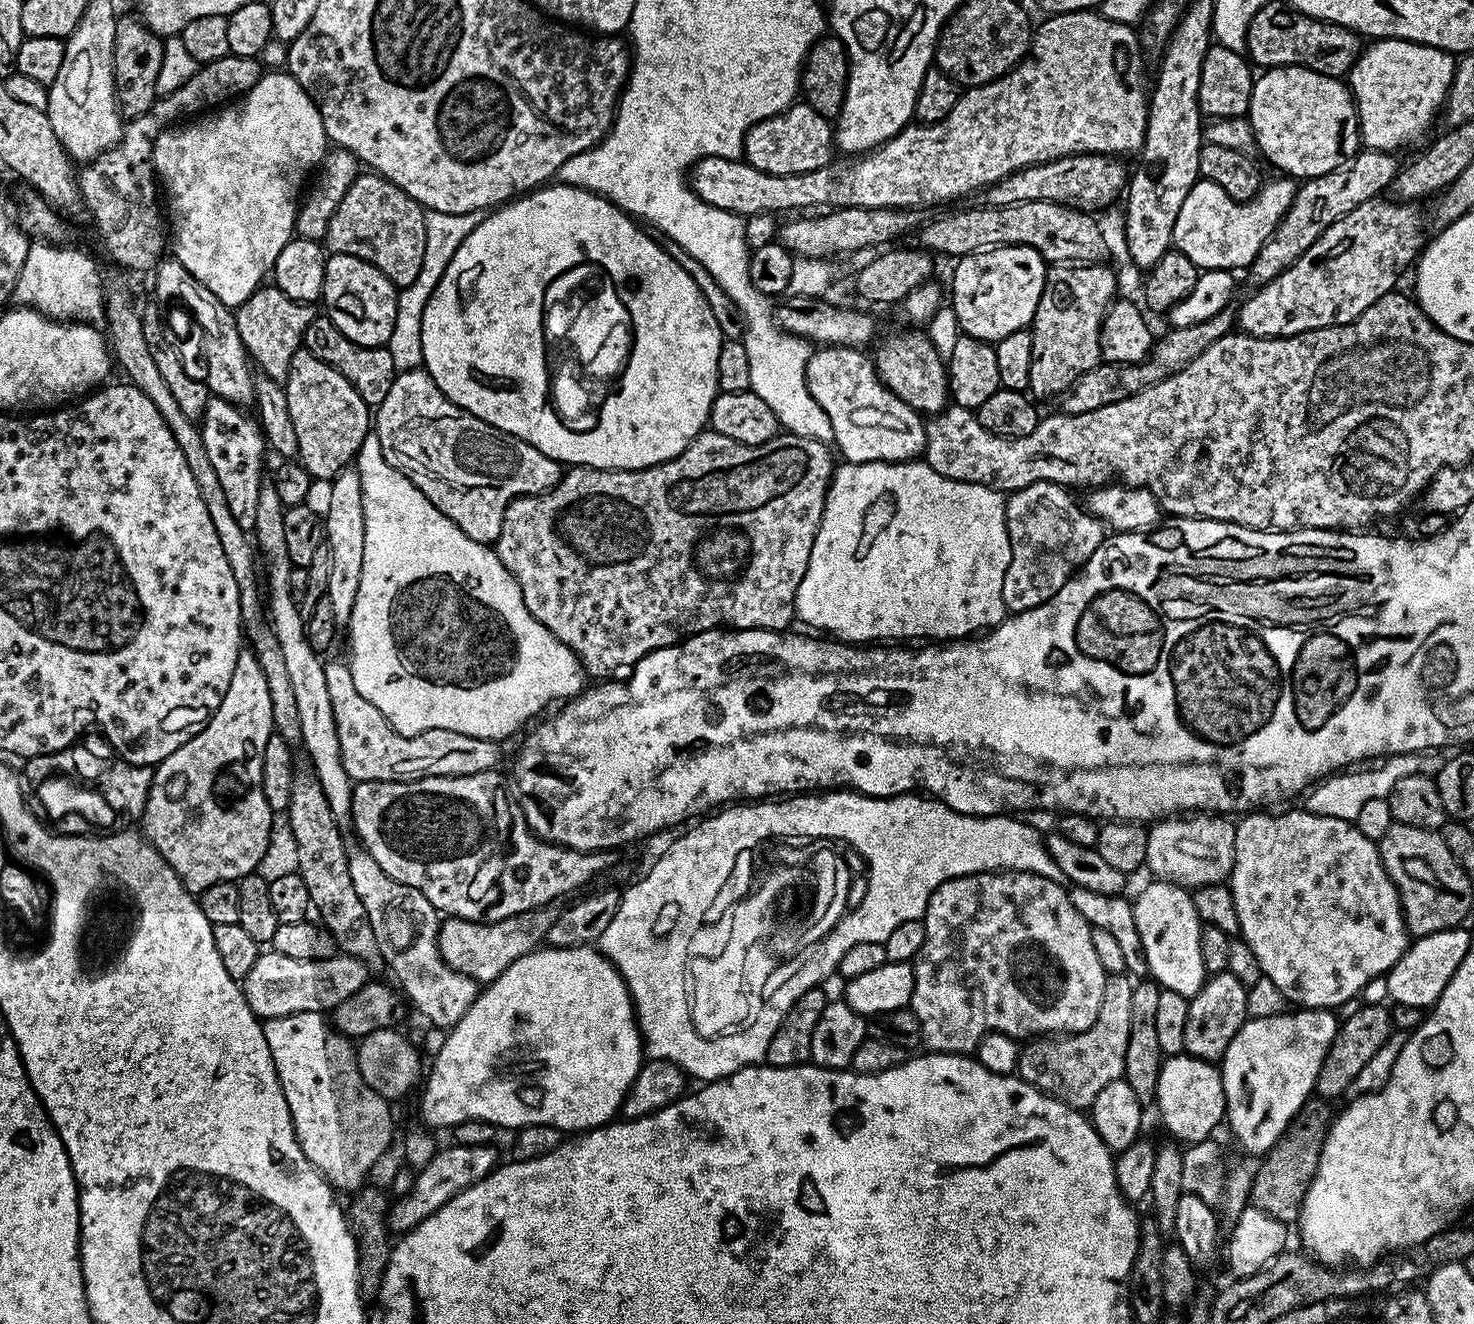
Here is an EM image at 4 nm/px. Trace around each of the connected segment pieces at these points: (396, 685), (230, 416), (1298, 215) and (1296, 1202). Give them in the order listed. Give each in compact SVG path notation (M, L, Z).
M369 434L362 442L360 453L356 455L354 466L362 482L362 510L366 514L366 550L362 550L362 582L358 585L358 598L354 598L352 616L348 619L346 625L348 640L352 643L350 667L352 669L352 677L354 678L354 686L358 690L358 694L362 694L362 698L366 698L366 702L378 706L378 710L387 718L388 725L394 731L403 736L417 736L426 730L454 730L458 734L470 734L474 738L486 738L487 740L504 742L507 736L514 735L531 716L538 715L547 704L552 704L555 700L567 702L585 691L586 683L584 684L584 680L586 681L586 673L583 664L580 663L580 659L562 641L554 638L554 634L550 634L550 630L546 630L546 626L542 622L538 622L538 618L534 618L534 614L530 614L530 610L526 610L526 602L522 598L522 590L518 586L518 582L512 577L510 570L506 570L506 566L502 566L502 562L496 557L495 551L489 545L474 542L474 538L462 534L459 526L450 518L446 518L446 514L442 514L442 510L438 510L434 506L434 502L430 502L430 498L426 498L426 494L422 494L422 490L418 490L418 486L414 486L414 482L410 482L408 476L404 476L398 470L394 470L394 466L390 466L390 462L386 462L386 458L382 454L382 446L378 446L378 438L375 434Z
M212 398L209 399L198 427L202 443L206 445L206 454L210 457L210 463L218 473L218 482L226 494L226 506L230 506L230 514L234 514L238 526L242 526L244 532L251 533L258 522L258 490L266 478L266 443L259 423L244 412L247 411L241 405Z
M1365 149L1330 174L1305 179L1297 187L1296 196L1286 210L1282 222L1278 222L1274 234L1270 234L1262 250L1258 250L1254 262L1246 269L1246 275L1253 280L1253 285L1270 282L1278 274L1294 266L1294 262L1298 262L1298 258L1302 258L1302 254L1306 254L1306 250L1310 250L1310 246L1314 246L1316 239L1327 228L1334 226L1334 222L1350 214L1350 210L1357 209L1360 204L1387 191L1400 169L1396 159L1393 153Z
M1309 1098L1300 1107L1276 1145L1264 1153L1257 1163L1261 1164L1252 1172L1251 1207L1270 1214L1270 1218L1278 1218L1278 1222L1285 1226L1295 1225L1299 1221L1306 1190L1310 1190L1310 1182L1318 1170L1322 1146L1334 1119L1334 1108L1331 1106L1327 1099Z

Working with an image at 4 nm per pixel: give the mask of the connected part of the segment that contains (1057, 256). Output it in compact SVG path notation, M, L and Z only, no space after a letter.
M1024 200L1005 208L979 207L952 212L949 216L929 219L921 224L919 247L929 254L941 252L944 256L959 258L986 248L1021 244L1038 250L1044 261L1052 266L1069 262L1100 262L1108 252L1104 232L1091 211L1058 204L1055 200Z

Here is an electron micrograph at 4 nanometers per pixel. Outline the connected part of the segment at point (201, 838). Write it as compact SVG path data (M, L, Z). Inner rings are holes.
M242 650L238 662L234 662L230 690L226 690L218 710L214 710L204 729L194 734L190 742L178 746L174 754L155 765L150 798L146 798L142 835L174 870L187 891L199 894L218 882L239 881L241 876L253 875L263 862L272 840L274 813L262 790L262 750L266 750L266 742L273 735L266 674L262 674L256 655L251 650Z

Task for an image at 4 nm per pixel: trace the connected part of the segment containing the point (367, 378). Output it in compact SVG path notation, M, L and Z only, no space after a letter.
M318 314L314 322L306 326L302 348L303 351L314 354L314 358L326 362L326 366L338 370L338 374L342 374L342 378L346 378L370 406L379 406L382 398L386 398L386 393L390 391L390 386L394 386L397 370L388 347L371 348L358 346L358 342L350 342L350 338L346 338L346 334L342 334L342 330L334 326L327 314Z

